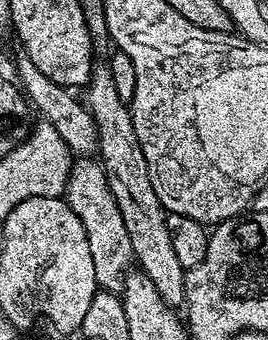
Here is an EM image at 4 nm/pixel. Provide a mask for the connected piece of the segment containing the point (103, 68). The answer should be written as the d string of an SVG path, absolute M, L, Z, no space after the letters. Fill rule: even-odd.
M95 62L90 82L84 88L84 104L92 115L98 134L97 158L108 177L108 189L112 189L112 197L116 205L120 205L120 217L124 217L124 225L128 229L128 241L132 241L134 258L137 266L145 272L148 281L156 285L156 293L164 297L164 301L170 307L181 308L186 302L186 272L187 268L180 265L172 245L172 237L168 233L167 211L164 205L160 205L160 197L156 197L156 189L152 189L152 177L148 177L148 161L144 161L144 149L140 149L140 140L136 137L136 125L132 125L130 116L130 105L120 101L116 93L116 85L112 82L112 69L109 62Z

